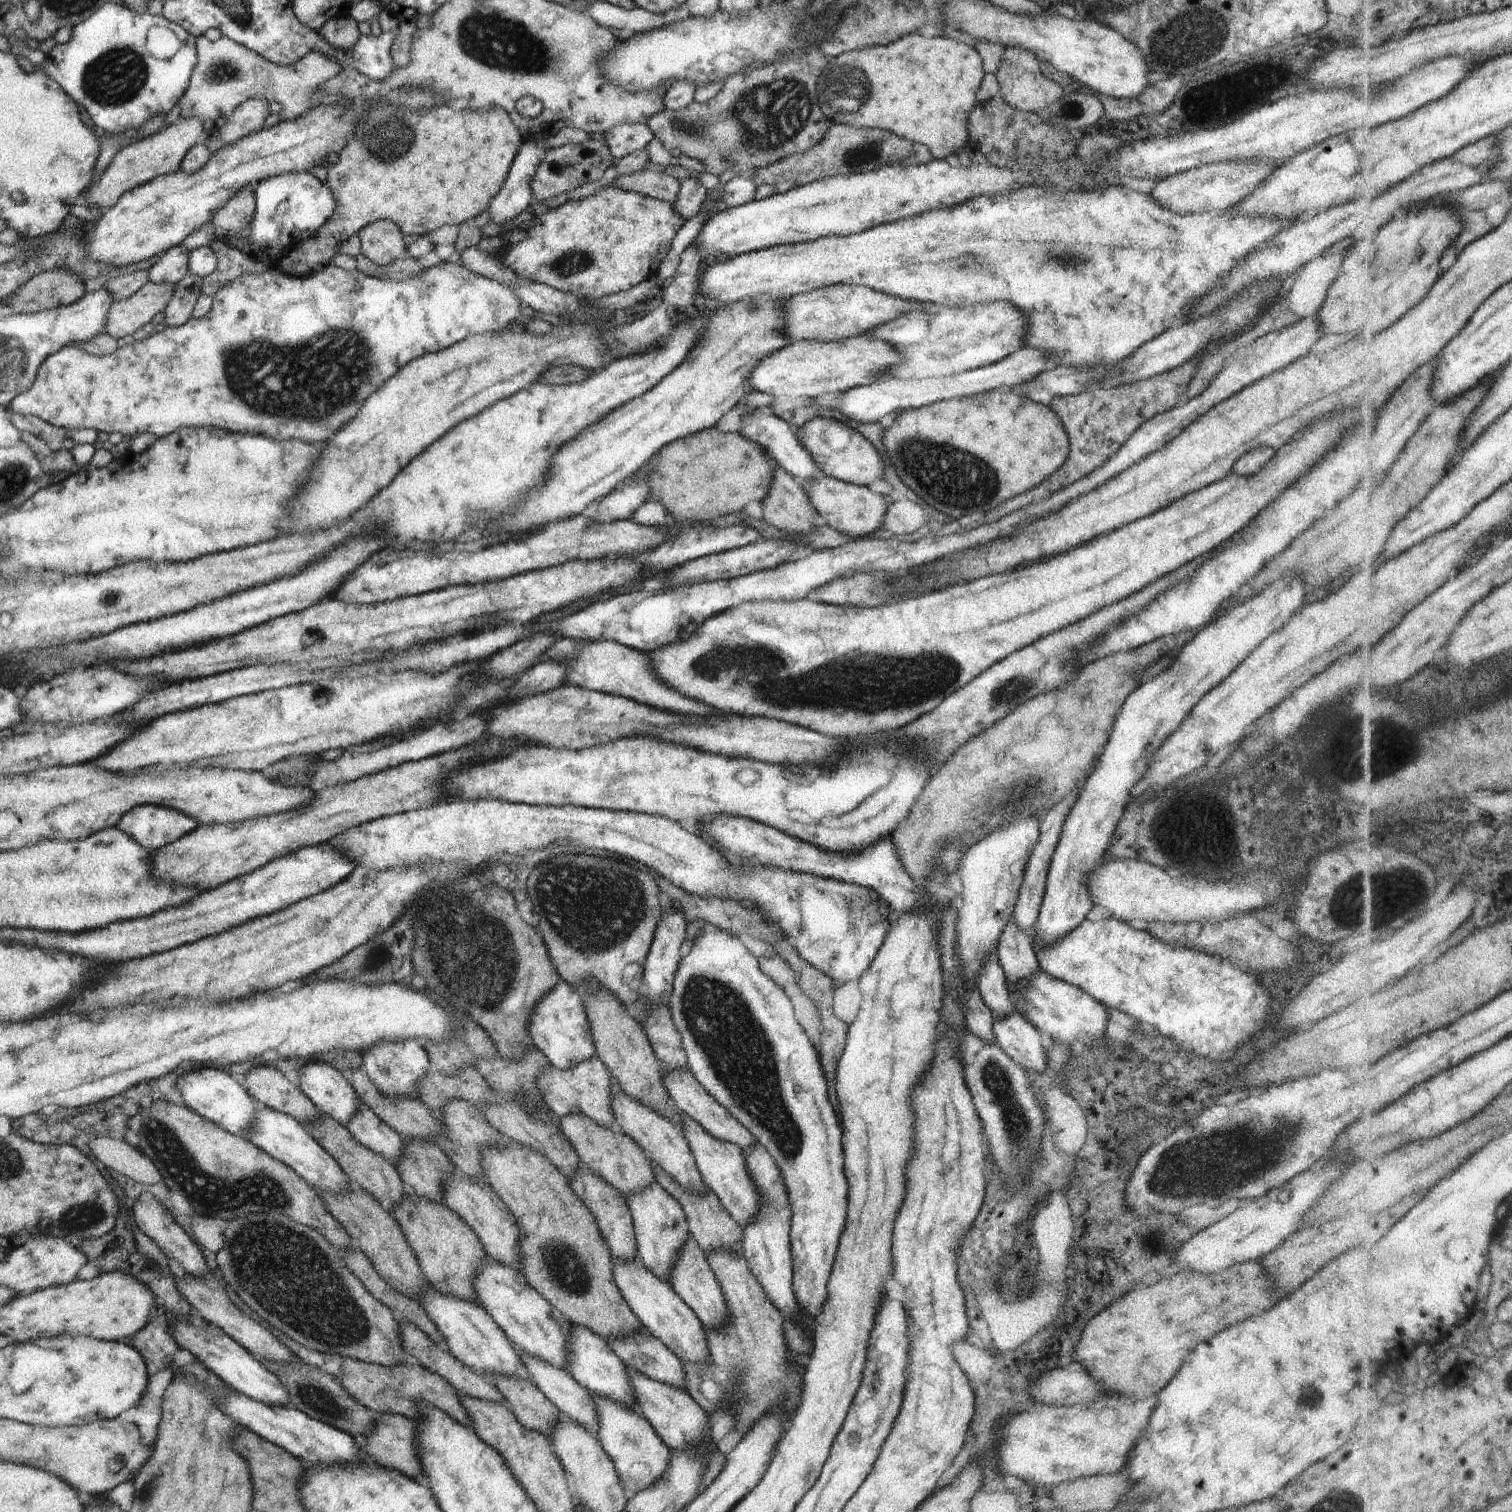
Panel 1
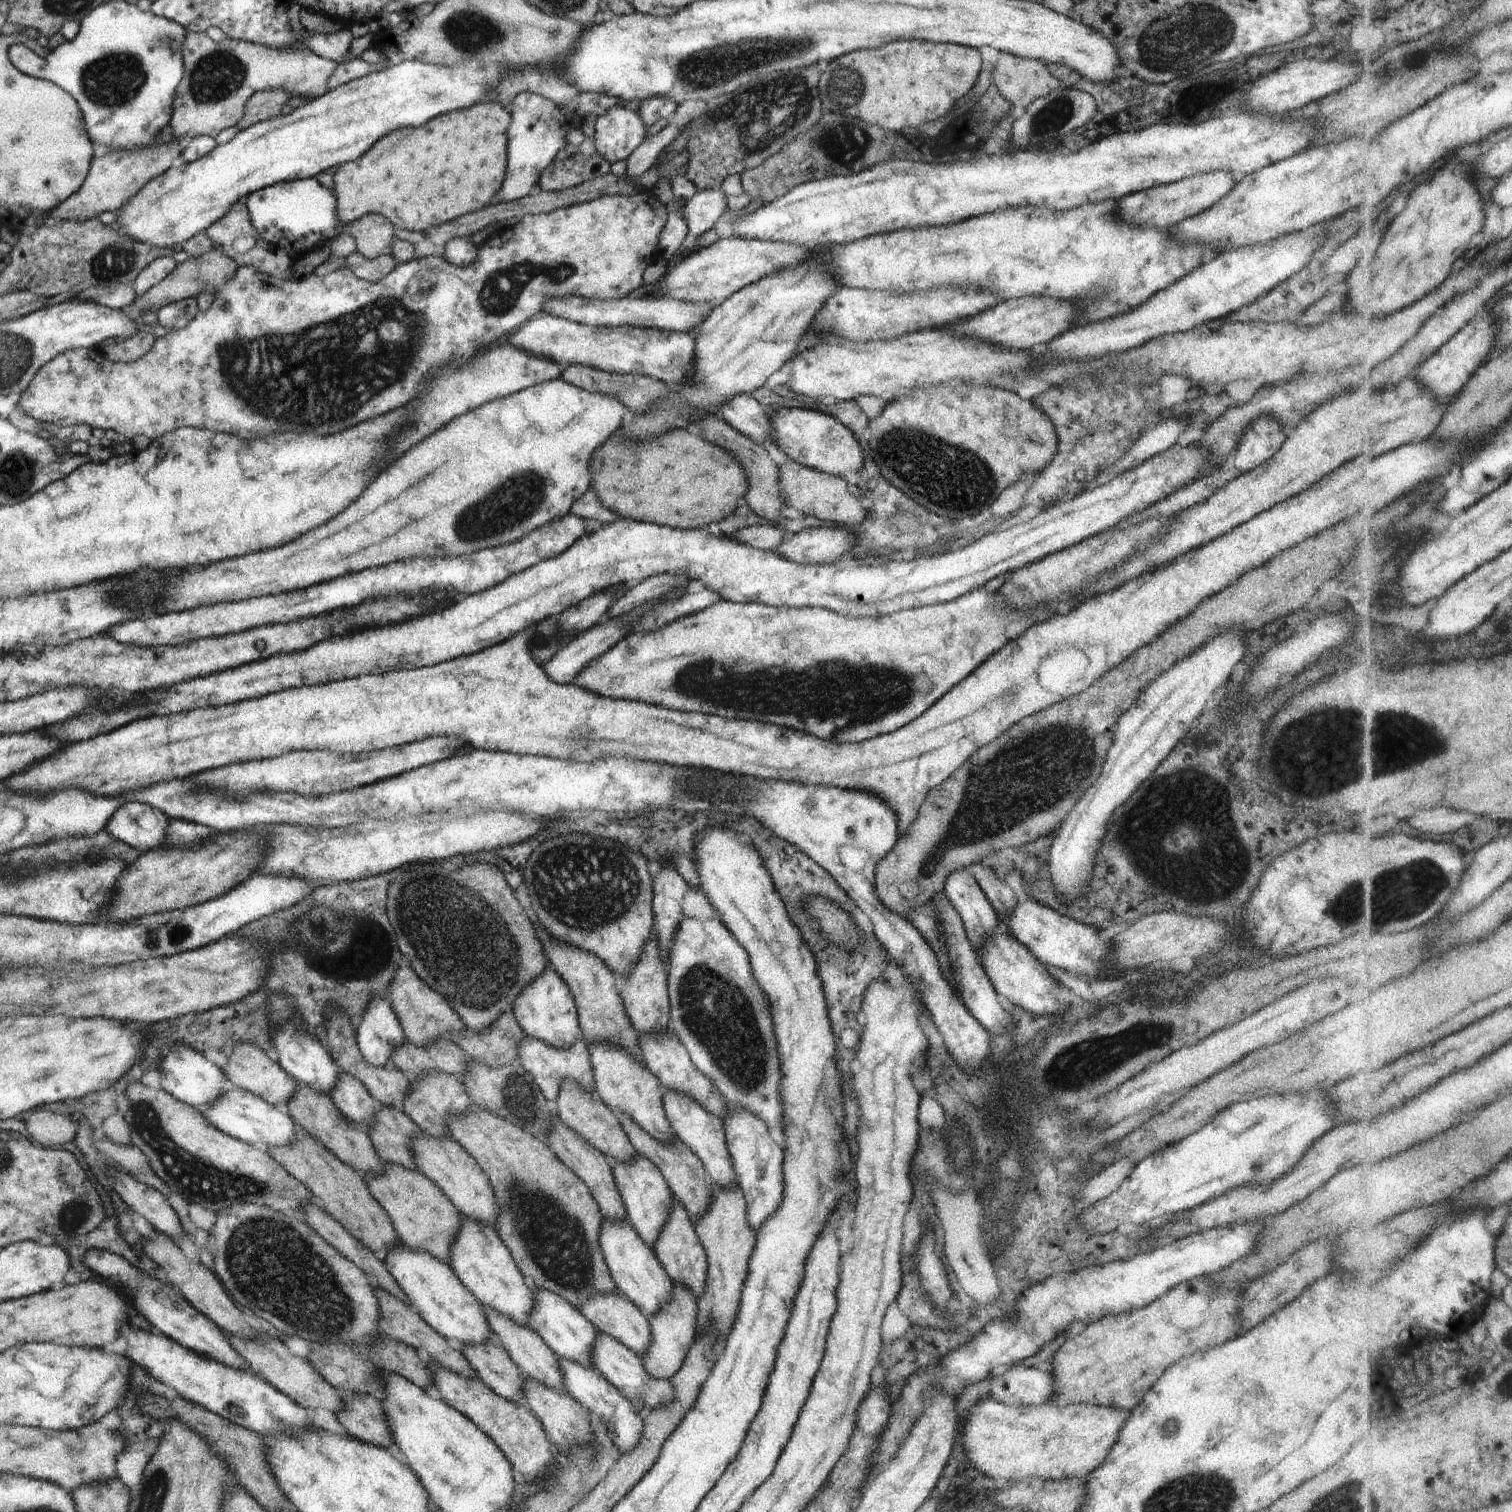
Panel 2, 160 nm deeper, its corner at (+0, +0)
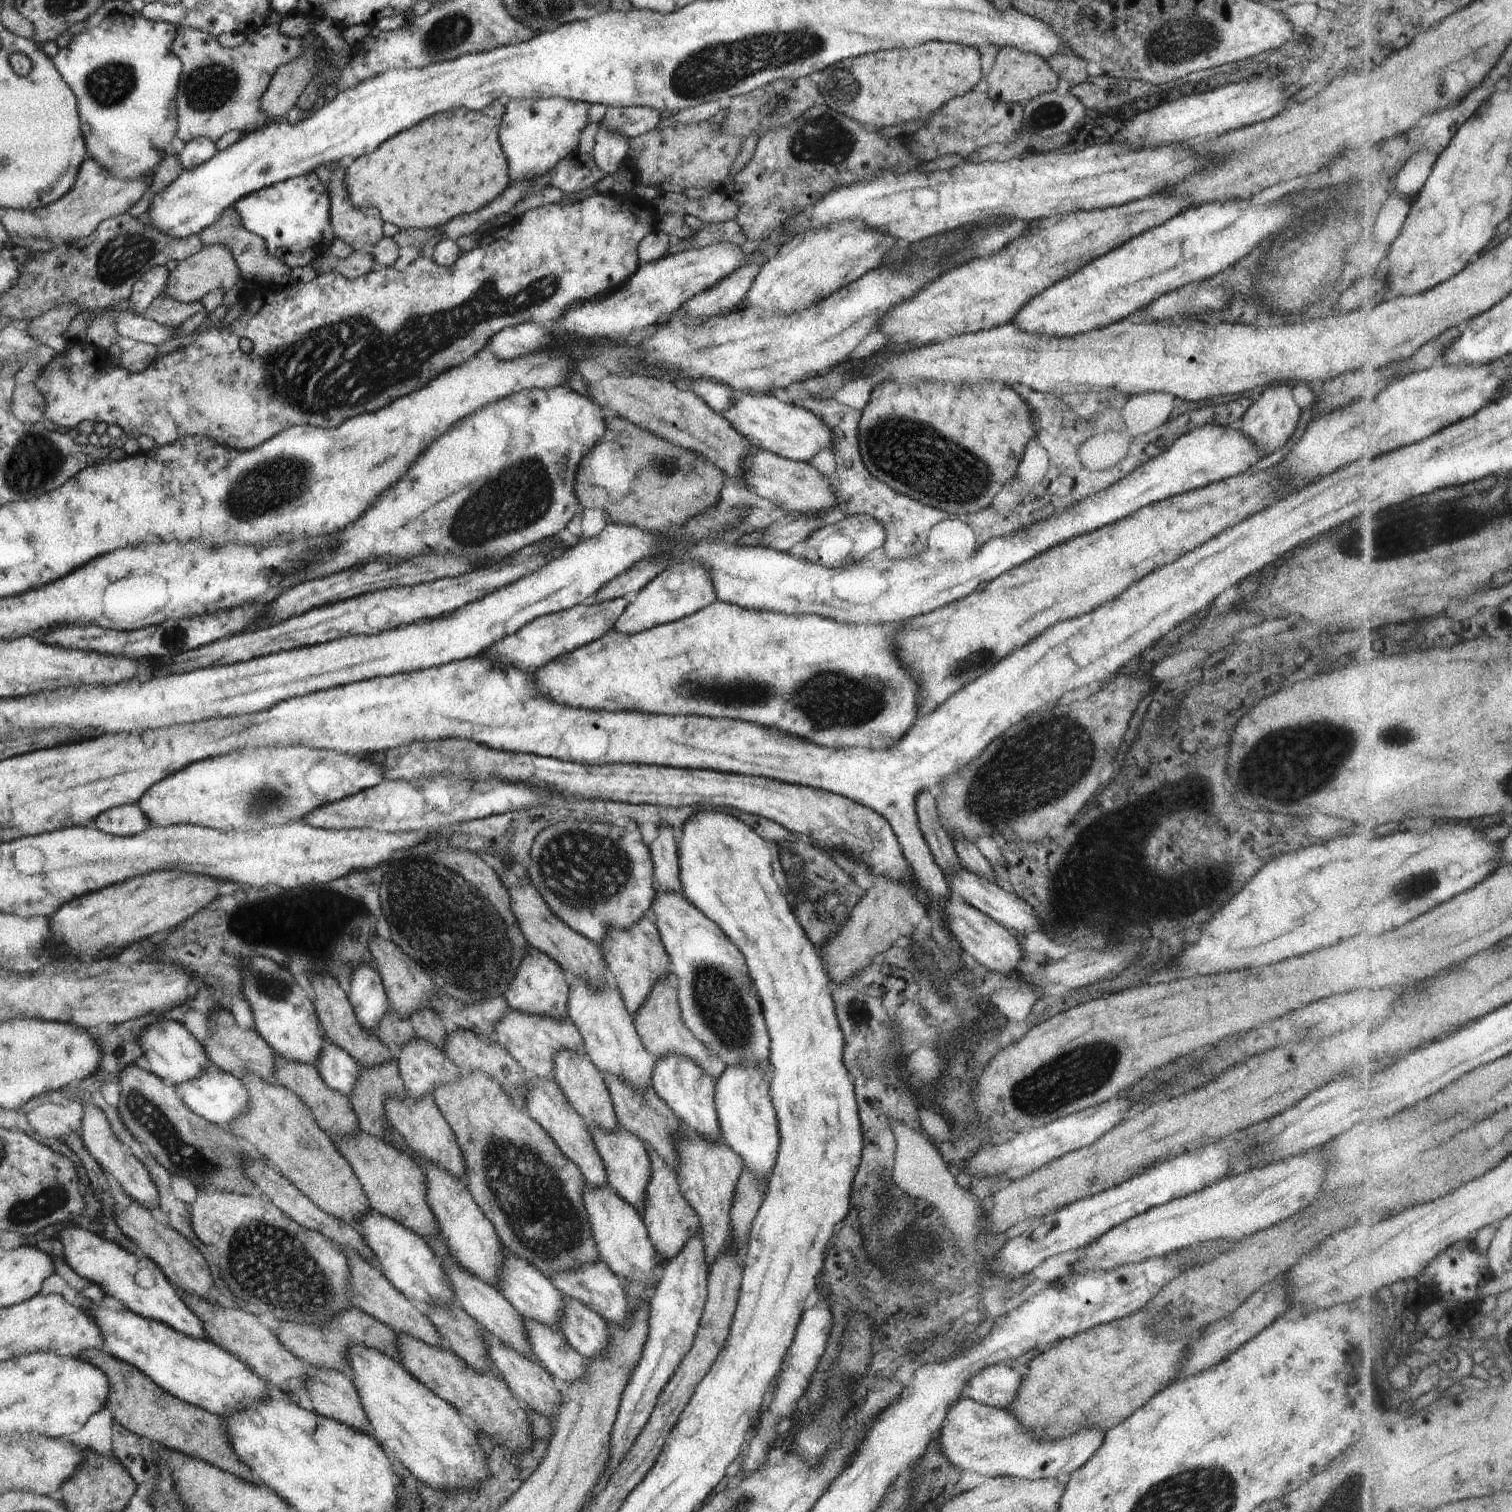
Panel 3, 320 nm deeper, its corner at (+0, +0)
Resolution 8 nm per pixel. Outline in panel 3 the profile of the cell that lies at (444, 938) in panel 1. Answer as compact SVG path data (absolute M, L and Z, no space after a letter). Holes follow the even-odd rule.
M462 849L444 850L444 852L434 852L434 854L424 854L422 858L414 858L410 854L404 854L406 858L402 860L388 860L388 872L382 878L380 884L380 902L382 902L382 910L384 910L384 918L388 920L390 932L392 932L392 942L397 944L413 961L420 966L422 970L435 982L438 988L442 989L448 996L455 998L457 1001L474 1004L492 1000L492 998L502 997L508 988L509 982L515 977L518 965L522 957L530 948L529 943L520 930L518 921L511 909L511 902L508 891L498 874L488 866L488 863L482 860L476 853L465 851Z

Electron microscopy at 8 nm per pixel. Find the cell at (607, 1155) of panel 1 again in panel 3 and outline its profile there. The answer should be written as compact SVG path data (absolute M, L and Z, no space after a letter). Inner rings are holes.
M558 1049L553 1054L553 1076L563 1090L566 1100L576 1109L587 1127L596 1125L609 1133L615 1133L618 1122L611 1094L604 1084L602 1072L596 1068L586 1053Z

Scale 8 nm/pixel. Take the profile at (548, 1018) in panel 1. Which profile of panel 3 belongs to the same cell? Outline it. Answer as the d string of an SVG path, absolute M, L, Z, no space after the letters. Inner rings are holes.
M528 948L528 952L522 957L518 968L515 977L509 982L508 988L503 994L510 1009L557 1019L568 1017L567 1000L569 990L567 980L564 971L556 961L553 961L545 952Z

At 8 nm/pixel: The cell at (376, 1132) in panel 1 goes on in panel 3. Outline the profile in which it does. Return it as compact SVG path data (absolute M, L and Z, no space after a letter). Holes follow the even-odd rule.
M324 1036L319 1057L313 1062L322 1080L335 1091L348 1096L357 1079L358 1065L344 1049Z

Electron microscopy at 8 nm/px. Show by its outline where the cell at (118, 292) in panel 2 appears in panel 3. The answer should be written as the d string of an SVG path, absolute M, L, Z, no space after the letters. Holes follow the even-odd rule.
M62 305L50 309L42 316L34 317L27 322L26 332L41 344L46 344L50 336L58 336L66 332L69 318L80 312L77 305Z

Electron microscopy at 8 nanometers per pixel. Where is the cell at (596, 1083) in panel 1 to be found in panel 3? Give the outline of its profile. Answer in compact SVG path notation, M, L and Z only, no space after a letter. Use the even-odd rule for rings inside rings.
M508 1009L494 1023L494 1040L505 1048L527 1071L536 1077L554 1079L553 1054L558 1049L570 1049L585 1053L583 1038L570 1017L557 1019L544 1015L531 1015Z

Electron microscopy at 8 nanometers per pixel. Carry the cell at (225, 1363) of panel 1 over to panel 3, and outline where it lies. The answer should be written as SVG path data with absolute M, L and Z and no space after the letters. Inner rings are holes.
M74 1224L62 1228L57 1239L63 1244L64 1262L76 1276L96 1284L106 1296L116 1298L126 1306L126 1309L137 1315L163 1322L186 1336L208 1339L200 1319L184 1304L174 1286L153 1260L144 1255L137 1258L136 1255L121 1249L113 1241Z

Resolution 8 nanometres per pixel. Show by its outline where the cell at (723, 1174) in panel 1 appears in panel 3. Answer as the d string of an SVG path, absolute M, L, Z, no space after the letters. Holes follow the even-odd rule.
M672 1053L658 1057L651 1076L651 1085L680 1120L684 1121L697 1135L707 1141L718 1141L721 1126L715 1107L715 1078L709 1077L696 1061L681 1054Z

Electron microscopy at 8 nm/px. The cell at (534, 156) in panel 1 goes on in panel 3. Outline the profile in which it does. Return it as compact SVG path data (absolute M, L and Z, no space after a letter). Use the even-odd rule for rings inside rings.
M554 97L549 99L510 99L500 123L500 144L509 164L510 184L518 179L534 180L552 170L559 161L578 149L582 129L588 123L591 103Z

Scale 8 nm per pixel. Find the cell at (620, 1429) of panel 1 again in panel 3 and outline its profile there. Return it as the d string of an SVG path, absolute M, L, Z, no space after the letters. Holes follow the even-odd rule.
M522 1317L524 1328L536 1360L551 1374L564 1382L585 1375L585 1358L562 1336L562 1334L534 1319Z

